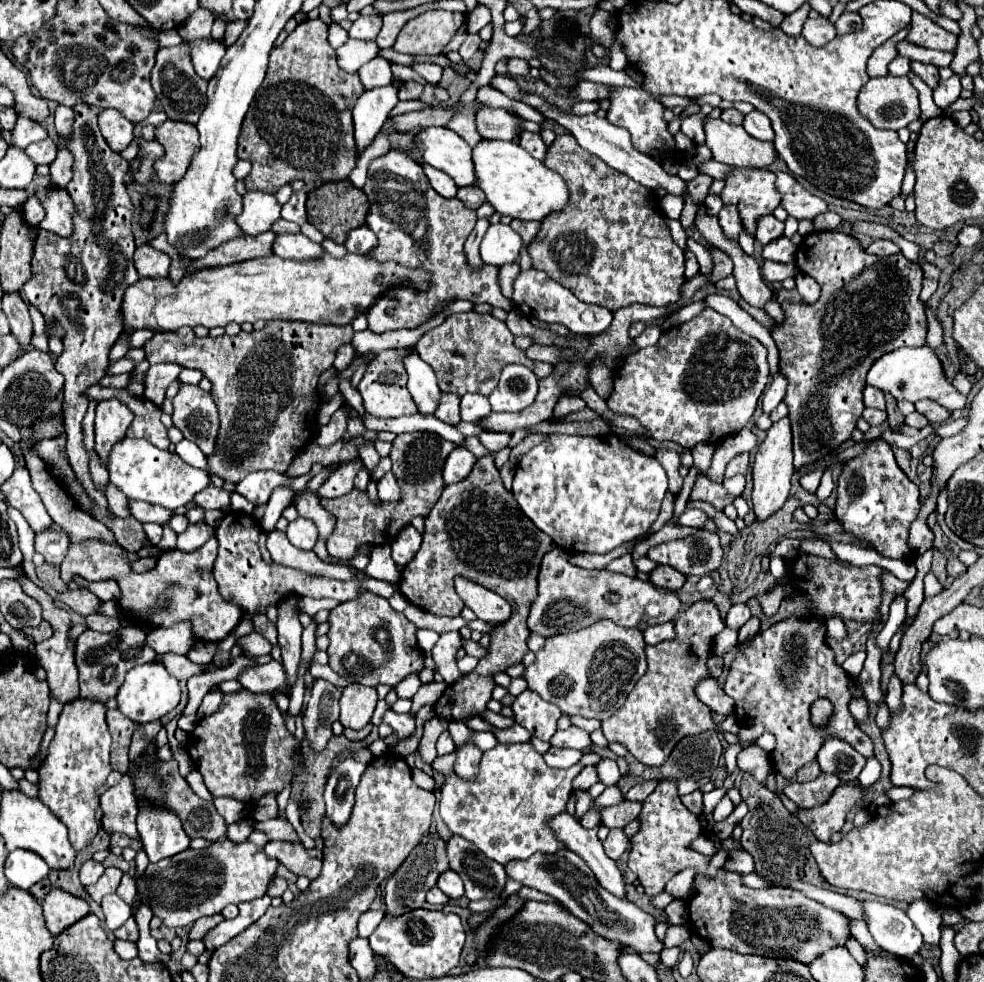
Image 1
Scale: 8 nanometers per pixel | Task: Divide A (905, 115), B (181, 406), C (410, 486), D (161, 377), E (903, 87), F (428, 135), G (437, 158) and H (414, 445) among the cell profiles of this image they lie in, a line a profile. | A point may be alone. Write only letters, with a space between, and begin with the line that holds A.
A E
B
C H
D
F G

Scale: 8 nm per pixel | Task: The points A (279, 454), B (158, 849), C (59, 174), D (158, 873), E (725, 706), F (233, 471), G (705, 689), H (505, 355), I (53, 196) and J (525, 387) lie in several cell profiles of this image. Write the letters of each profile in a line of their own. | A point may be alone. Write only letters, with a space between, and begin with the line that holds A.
A F
B
C
D
E G
H
I
J

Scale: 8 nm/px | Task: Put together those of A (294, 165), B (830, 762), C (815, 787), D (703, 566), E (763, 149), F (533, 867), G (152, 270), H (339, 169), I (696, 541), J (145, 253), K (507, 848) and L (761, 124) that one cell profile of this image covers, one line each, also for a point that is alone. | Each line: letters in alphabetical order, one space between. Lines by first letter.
A H
B
C
D I
E
F
G J
K
L

